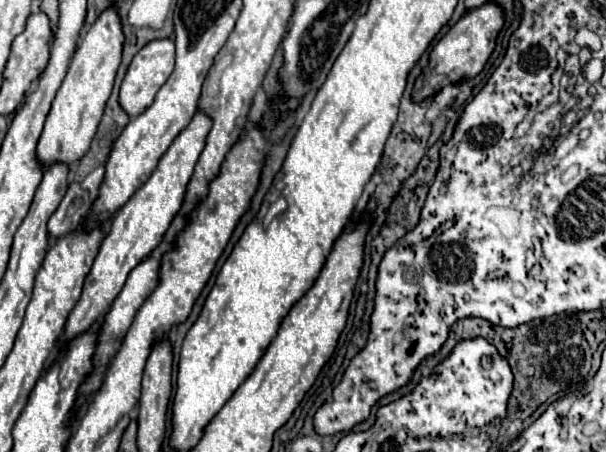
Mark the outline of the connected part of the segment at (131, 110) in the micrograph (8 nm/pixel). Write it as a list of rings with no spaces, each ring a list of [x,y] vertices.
[[[153,40],[149,44],[145,44],[131,60],[127,74],[123,78],[121,90],[119,90],[119,104],[121,108],[131,116],[139,116],[145,108],[151,106],[151,102],[155,100],[157,90],[161,88],[161,84],[165,84],[165,80],[169,78],[169,72],[173,72],[173,42],[171,40]]]

